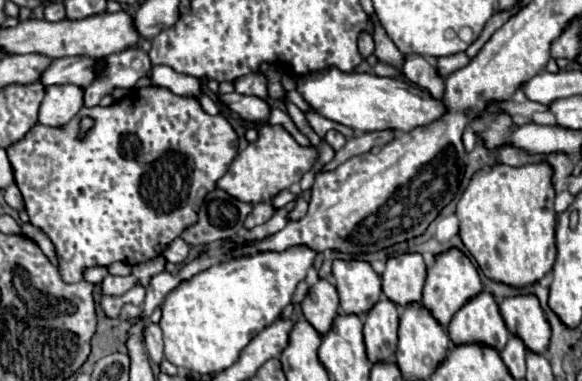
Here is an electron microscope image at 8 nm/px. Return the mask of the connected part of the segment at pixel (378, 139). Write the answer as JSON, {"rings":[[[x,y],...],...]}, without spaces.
{"rings":[[[368,132],[368,134],[358,134],[358,136],[350,138],[350,140],[344,144],[344,148],[336,150],[332,162],[320,164],[318,172],[334,170],[334,168],[338,168],[342,162],[346,162],[348,158],[352,158],[352,156],[356,156],[356,154],[370,152],[374,146],[384,146],[384,144],[388,144],[392,138],[394,138],[394,132]]]}

